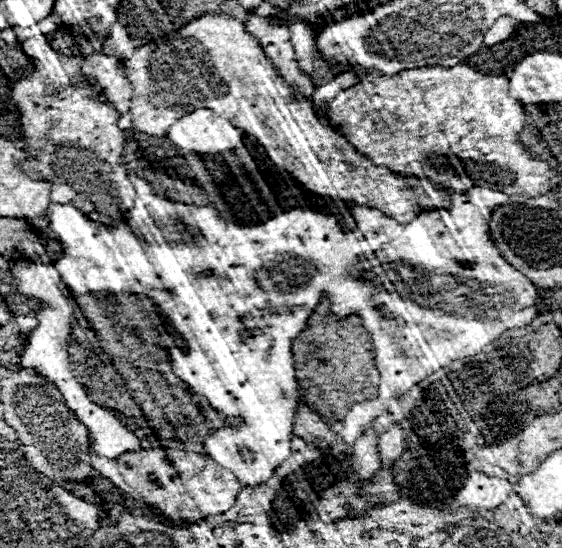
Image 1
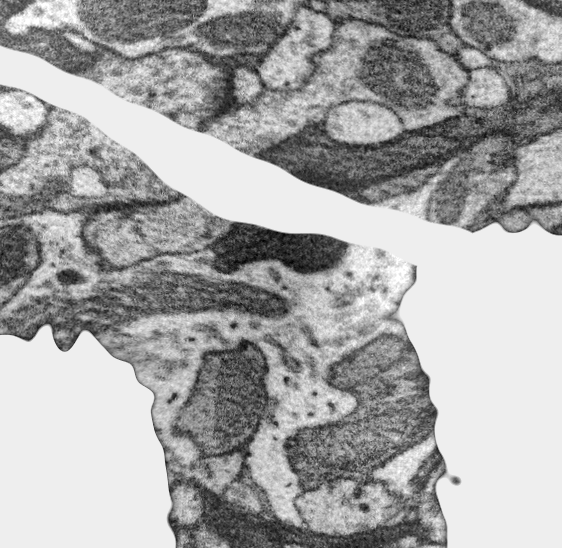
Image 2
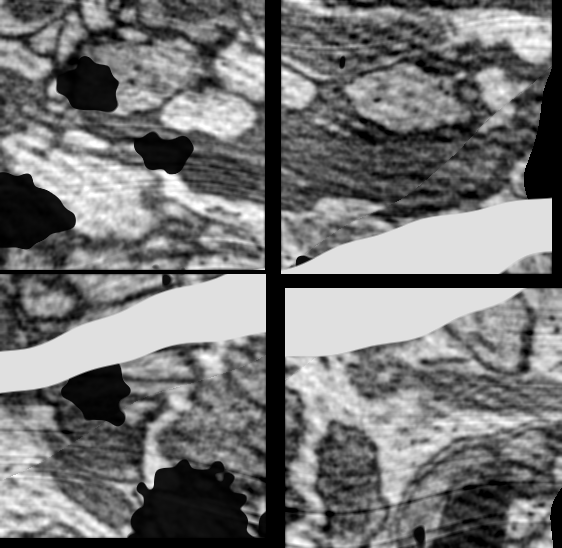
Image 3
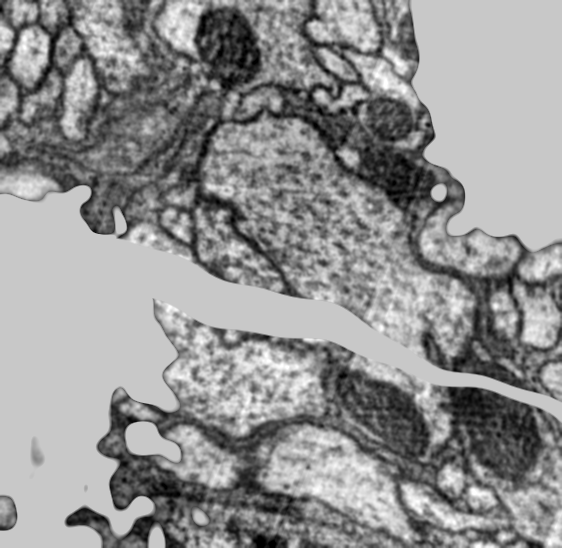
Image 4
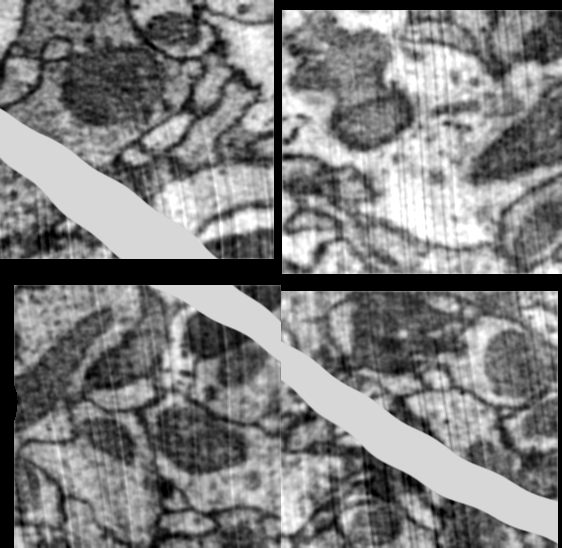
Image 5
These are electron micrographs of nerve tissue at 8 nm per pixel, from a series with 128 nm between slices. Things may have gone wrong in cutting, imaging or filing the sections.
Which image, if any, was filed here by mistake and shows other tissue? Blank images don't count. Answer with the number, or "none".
4

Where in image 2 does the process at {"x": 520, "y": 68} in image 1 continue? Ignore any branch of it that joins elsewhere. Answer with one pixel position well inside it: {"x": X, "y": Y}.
{"x": 21, "y": 113}

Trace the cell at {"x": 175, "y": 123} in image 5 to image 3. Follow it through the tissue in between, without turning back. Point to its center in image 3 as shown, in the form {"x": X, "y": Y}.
{"x": 38, "y": 302}

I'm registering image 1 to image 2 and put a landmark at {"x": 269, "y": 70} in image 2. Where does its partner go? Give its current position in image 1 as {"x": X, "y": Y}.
{"x": 300, "y": 97}

